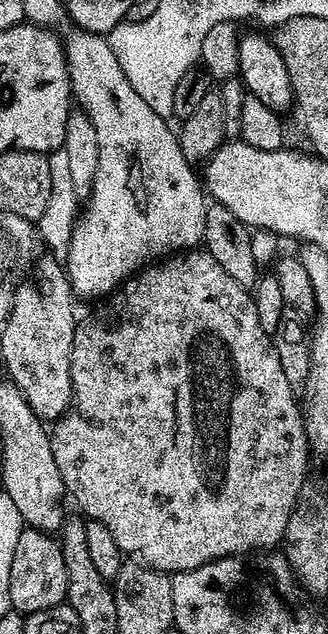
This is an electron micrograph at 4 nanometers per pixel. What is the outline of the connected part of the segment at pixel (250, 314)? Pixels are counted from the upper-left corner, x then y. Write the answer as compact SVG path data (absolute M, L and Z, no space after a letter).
M181 251L169 256L167 259L157 260L155 263L141 269L139 273L133 273L107 300L97 304L93 308L89 318L83 319L82 322L77 324L74 331L74 351L70 351L70 379L72 380L72 404L68 406L68 410L58 418L50 429L54 463L62 475L65 494L71 500L72 497L76 500L77 507L81 509L77 510L88 521L102 523L102 527L106 527L106 531L110 531L110 535L114 538L114 543L118 543L121 553L139 561L141 565L148 565L152 569L156 569L159 573L171 575L173 573L181 573L182 571L190 571L194 567L202 567L206 563L218 560L219 557L235 557L237 555L248 555L253 551L268 551L283 542L286 523L290 519L293 509L296 508L297 501L300 500L300 494L306 488L304 476L308 473L308 461L310 462L308 440L306 439L306 431L304 430L302 415L300 414L298 393L294 386L286 380L286 375L282 372L282 363L278 359L278 351L276 350L273 338L262 329L258 321L253 294L236 283L222 269L221 264L212 258L207 251Z

